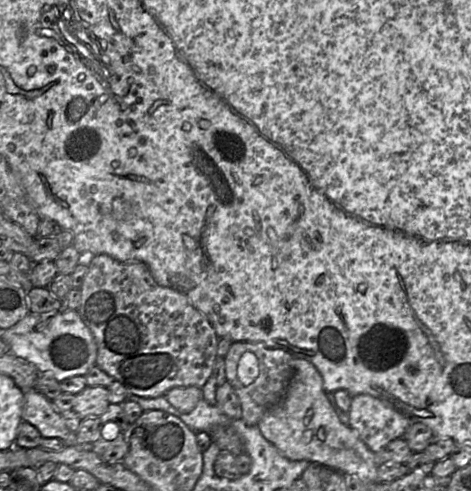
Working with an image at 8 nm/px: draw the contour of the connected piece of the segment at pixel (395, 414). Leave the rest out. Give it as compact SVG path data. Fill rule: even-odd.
M369 394L352 396L348 416L350 427L373 453L382 450L392 440L402 438L411 423L408 415L390 403Z

